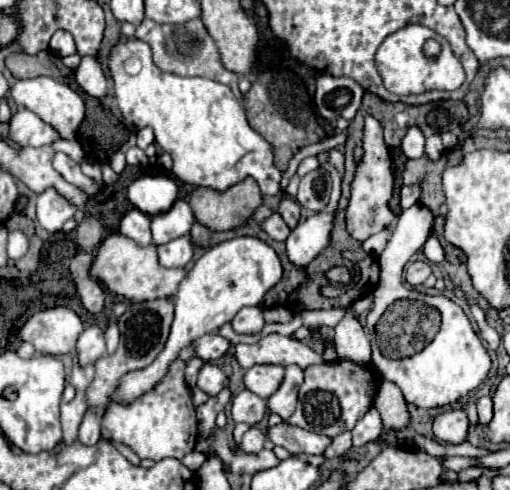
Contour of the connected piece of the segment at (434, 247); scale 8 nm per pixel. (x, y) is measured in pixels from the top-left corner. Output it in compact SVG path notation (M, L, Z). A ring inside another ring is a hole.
M429 235L429 239L425 241L423 245L423 253L425 257L431 261L431 263L441 263L445 259L445 253L443 253L443 247L439 243L439 239L435 235Z

